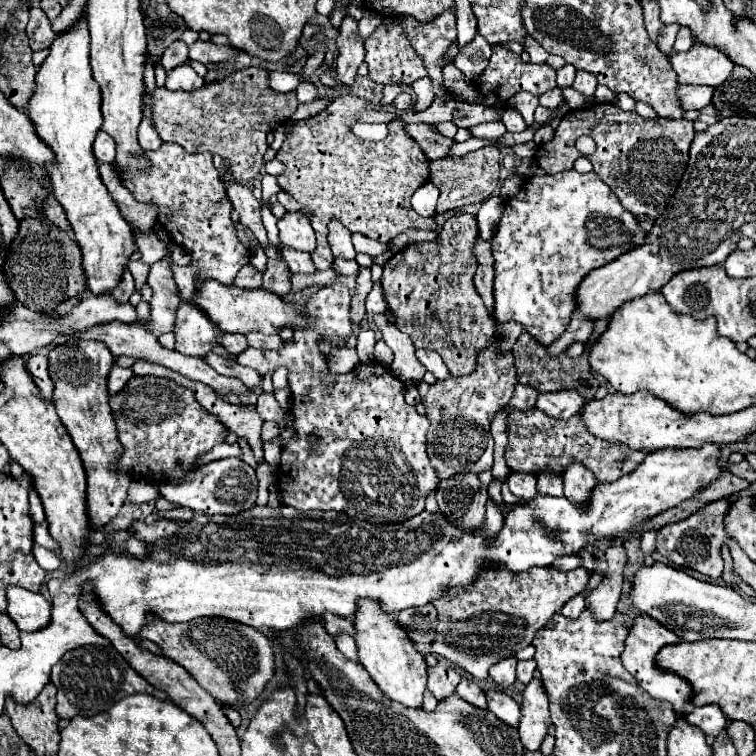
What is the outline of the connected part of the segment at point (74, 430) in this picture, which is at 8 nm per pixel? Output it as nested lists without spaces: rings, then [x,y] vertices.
[[[70,341],[64,345],[56,345],[50,355],[50,377],[54,383],[52,403],[64,427],[68,429],[74,445],[80,451],[84,461],[86,477],[88,477],[88,515],[94,527],[104,527],[110,519],[116,517],[122,503],[126,501],[126,493],[130,487],[128,473],[112,471],[112,461],[120,455],[120,443],[116,435],[116,425],[112,419],[112,411],[108,405],[108,371],[114,365],[114,355],[100,341]]]

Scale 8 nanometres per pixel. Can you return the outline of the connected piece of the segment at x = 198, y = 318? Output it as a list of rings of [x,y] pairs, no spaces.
[[[180,303],[180,309],[176,313],[176,351],[184,355],[198,355],[204,357],[208,351],[212,351],[214,345],[220,345],[220,327],[200,311],[194,303]]]

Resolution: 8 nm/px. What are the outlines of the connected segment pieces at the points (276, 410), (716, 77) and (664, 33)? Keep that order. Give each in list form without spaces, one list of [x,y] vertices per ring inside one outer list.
[[[262,393],[262,395],[258,397],[256,411],[258,411],[258,415],[260,415],[264,421],[274,421],[274,423],[278,423],[278,425],[280,425],[282,419],[284,419],[282,407],[280,407],[278,401],[274,399],[274,395],[270,395],[270,393]]]
[[[694,45],[686,53],[674,53],[670,61],[678,73],[678,81],[690,85],[718,87],[734,69],[734,63],[724,55],[724,51],[708,45]]]
[[[666,25],[662,31],[660,31],[660,37],[658,37],[658,47],[660,51],[664,51],[666,55],[672,53],[672,47],[674,47],[674,39],[676,39],[676,31],[678,31],[678,25]]]

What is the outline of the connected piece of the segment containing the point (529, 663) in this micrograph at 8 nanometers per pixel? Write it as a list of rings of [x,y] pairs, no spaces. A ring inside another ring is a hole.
[[[533,659],[519,660],[516,666],[516,677],[518,677],[518,681],[528,683],[533,678],[533,673],[536,668],[536,662]]]

